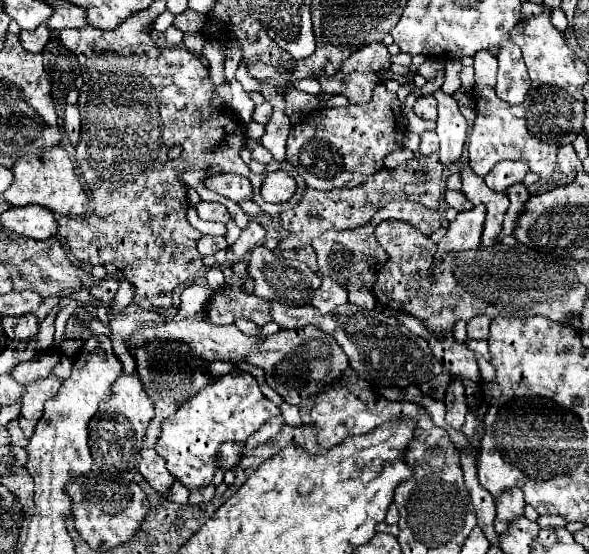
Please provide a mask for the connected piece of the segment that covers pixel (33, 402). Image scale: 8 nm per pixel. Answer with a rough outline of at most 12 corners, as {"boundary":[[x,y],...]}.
{"boundary":[[55,375],[25,387],[19,425],[25,437],[33,435],[43,403],[57,393]]}

